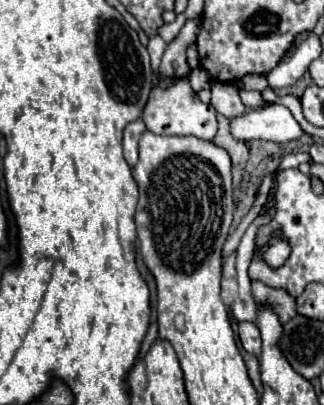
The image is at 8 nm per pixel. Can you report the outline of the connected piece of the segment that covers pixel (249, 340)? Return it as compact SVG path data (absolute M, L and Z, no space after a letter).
M239 323L239 341L247 353L259 355L261 351L261 335L255 323Z

